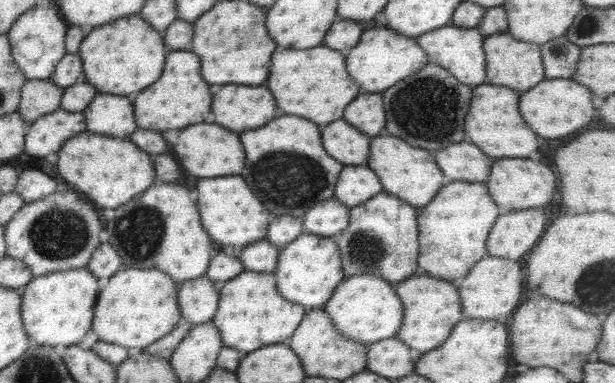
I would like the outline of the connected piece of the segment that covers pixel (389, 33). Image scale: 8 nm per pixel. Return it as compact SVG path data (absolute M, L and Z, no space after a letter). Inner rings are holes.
M383 25L365 30L358 44L345 56L348 74L366 93L382 94L386 88L390 89L390 86L394 86L403 78L410 77L429 63L429 56L416 42L416 38L404 36Z

